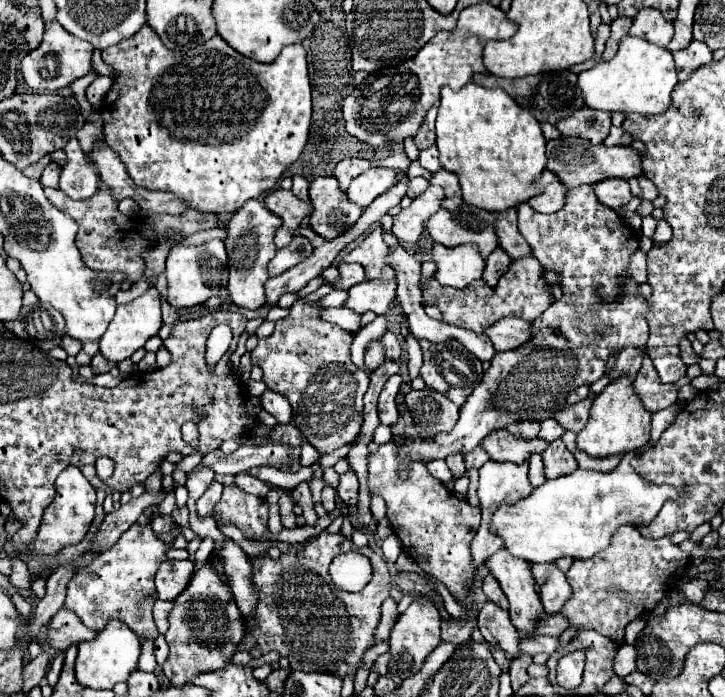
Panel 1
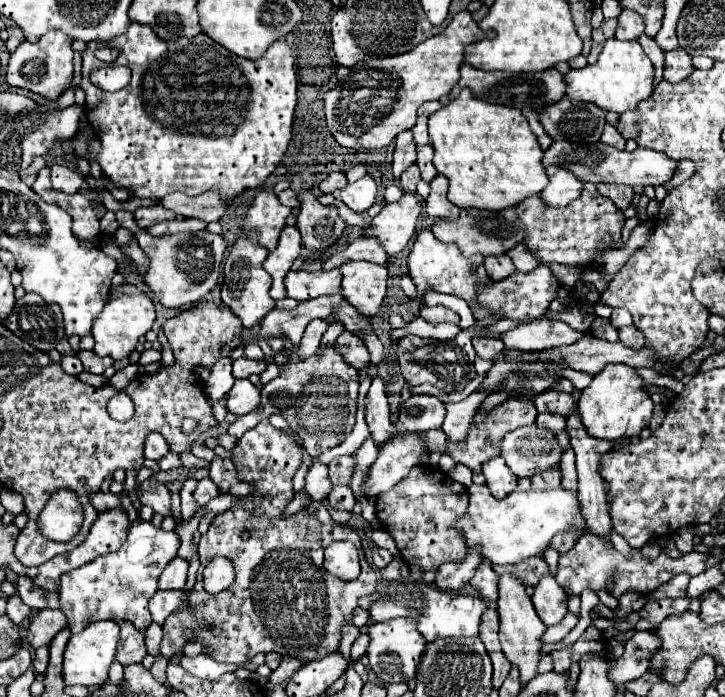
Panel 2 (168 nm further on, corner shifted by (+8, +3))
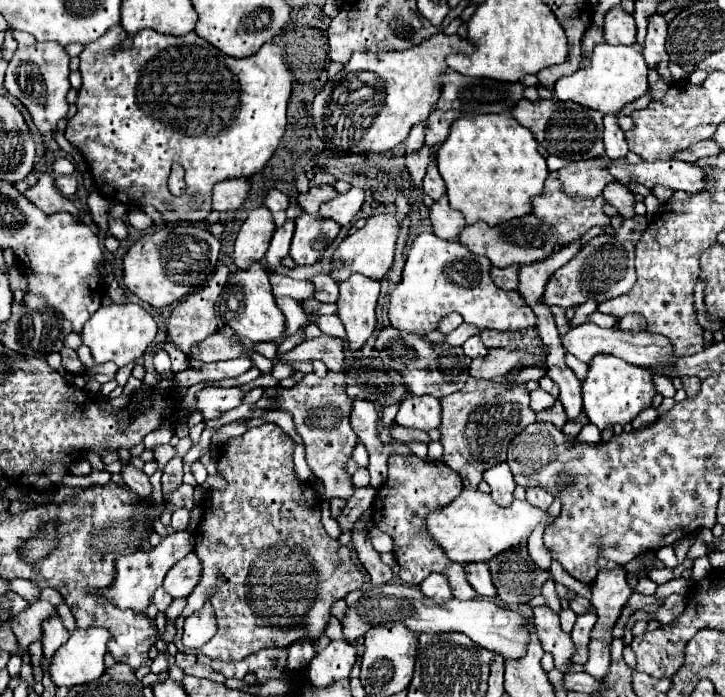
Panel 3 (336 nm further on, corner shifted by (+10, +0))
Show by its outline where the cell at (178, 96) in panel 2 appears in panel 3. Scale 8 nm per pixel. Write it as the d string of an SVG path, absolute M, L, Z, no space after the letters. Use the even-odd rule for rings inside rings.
M116 26L116 28L110 28L106 32L104 38L84 46L84 52L80 54L80 74L82 74L82 88L78 92L78 100L76 100L76 106L78 106L78 112L74 118L68 120L68 126L66 126L66 140L76 144L78 150L84 154L88 166L90 166L90 174L92 174L92 180L96 184L96 190L110 202L120 202L124 206L154 206L158 212L162 212L164 220L166 222L176 222L176 220L190 220L190 222L196 222L196 220L204 220L210 212L210 194L212 194L212 186L216 182L222 182L222 180L232 180L232 178L252 178L254 174L262 172L264 166L268 164L268 160L274 156L280 140L282 140L282 134L284 134L284 128L286 128L286 104L288 104L288 98L290 98L290 90L292 90L292 72L288 70L286 62L284 62L284 50L276 44L264 44L254 56L248 56L248 58L232 58L232 56L226 56L226 54L218 54L218 50L208 44L206 40L202 40L198 34L190 32L186 36L166 36L166 34L158 34L154 30L140 30L132 36L132 48L130 50L124 50L124 52L112 52L118 42L122 42L126 38L126 30L122 26ZM172 164L180 164L184 170L186 170L186 192L182 196L172 196L170 190L168 190L168 176L170 176L170 166ZM200 196L204 202L202 206L196 210L192 208L192 202L194 198Z

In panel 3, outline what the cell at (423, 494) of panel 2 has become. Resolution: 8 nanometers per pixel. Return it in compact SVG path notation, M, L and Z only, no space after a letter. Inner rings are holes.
M392 456L392 460L388 460L388 480L380 486L376 502L372 506L372 520L382 532L390 534L394 540L394 554L400 564L402 582L420 584L428 574L440 572L448 576L454 598L468 600L474 598L476 592L472 592L472 586L466 580L464 566L444 556L444 550L438 546L436 540L430 538L426 528L426 516L448 506L452 500L458 498L460 492L462 492L460 476L446 464L426 462L418 456L410 458Z

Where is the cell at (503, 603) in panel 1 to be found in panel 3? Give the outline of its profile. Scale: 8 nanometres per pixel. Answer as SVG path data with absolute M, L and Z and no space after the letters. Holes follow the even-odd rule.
M472 562L472 564L466 564L464 568L466 568L466 578L468 578L470 586L480 596L496 598L496 588L492 584L492 576L490 576L490 570L488 570L486 562Z

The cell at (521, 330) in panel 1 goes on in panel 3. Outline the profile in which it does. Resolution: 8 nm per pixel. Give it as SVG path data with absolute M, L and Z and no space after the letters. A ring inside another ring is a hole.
M580 324L576 328L570 328L564 336L560 336L560 340L562 340L564 350L574 354L582 362L590 362L596 354L612 354L612 356L626 360L628 364L650 368L656 374L662 374L662 366L668 360L676 358L668 340L664 340L664 336L652 336L650 332L636 332L636 334L632 332L630 334L630 332L612 330L612 328L600 328L596 324Z

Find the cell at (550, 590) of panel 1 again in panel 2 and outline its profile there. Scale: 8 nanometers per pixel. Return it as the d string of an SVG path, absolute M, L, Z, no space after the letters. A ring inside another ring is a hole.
M544 577L532 595L532 603L534 609L538 613L538 617L550 627L550 625L558 625L558 621L562 621L562 617L568 613L566 609L566 601L568 595L564 593L564 589L556 583L554 577Z

